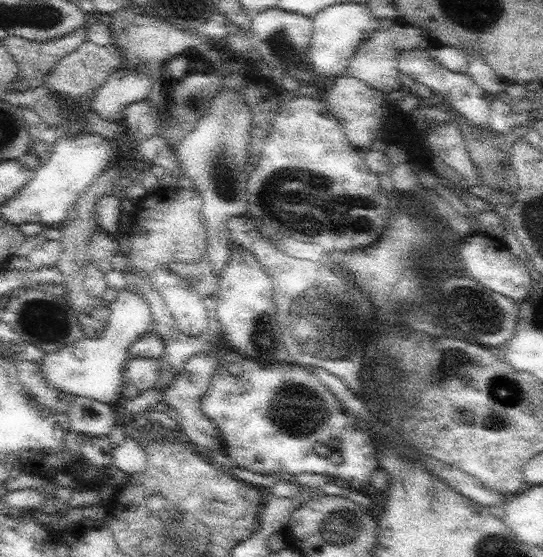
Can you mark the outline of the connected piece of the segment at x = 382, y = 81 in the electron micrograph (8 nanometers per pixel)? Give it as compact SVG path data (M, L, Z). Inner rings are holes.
M396 21L396 24L390 28L378 28L368 40L360 45L345 74L360 78L372 89L380 90L385 94L398 91L401 88L401 73L398 70L400 53L413 49L426 49L431 45L431 40L425 30Z

